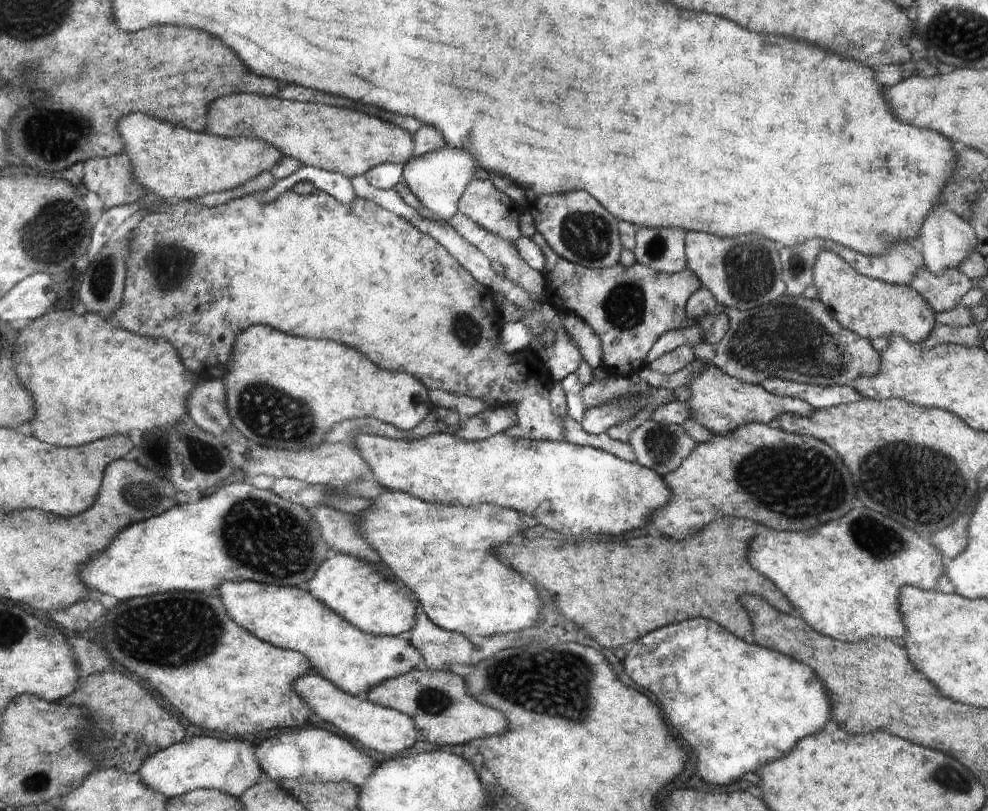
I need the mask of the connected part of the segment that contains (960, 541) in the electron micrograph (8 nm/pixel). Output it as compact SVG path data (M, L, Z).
M962 516L956 520L956 524L944 528L942 532L934 534L934 544L938 547L938 550L942 553L942 560L947 565L948 561L954 560L958 554L964 552L964 548L968 546L968 524L970 524L970 518L964 520Z

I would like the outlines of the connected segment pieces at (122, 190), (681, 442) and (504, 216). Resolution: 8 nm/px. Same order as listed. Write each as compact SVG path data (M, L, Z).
M128 153L90 159L84 163L84 173L86 188L100 196L107 210L148 196L149 190L137 179L132 155Z
M648 420L632 432L631 448L642 466L655 470L661 477L675 471L700 443L677 424Z
M474 179L459 200L458 212L499 237L516 242L521 236L519 216L525 211L491 180Z

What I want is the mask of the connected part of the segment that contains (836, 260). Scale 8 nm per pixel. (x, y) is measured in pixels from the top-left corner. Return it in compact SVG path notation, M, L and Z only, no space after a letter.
M820 251L814 268L818 300L830 309L842 328L868 340L900 335L909 343L922 346L937 324L935 309L924 297L908 285L897 285L873 279L859 273L838 253Z

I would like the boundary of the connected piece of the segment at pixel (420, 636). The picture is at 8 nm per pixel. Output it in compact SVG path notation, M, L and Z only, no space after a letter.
M413 598L413 601L415 602L415 605L417 606L416 622L414 623L414 626L411 628L411 630L408 632L407 638L423 654L426 668L438 669L441 671L450 671L450 668L452 668L452 666L456 666L456 664L460 664L460 666L470 665L471 661L472 661L472 654L474 654L474 652L480 650L480 648L477 648L463 634L460 634L459 632L447 631L446 629L443 629L443 628L440 628L439 626L436 626L427 617L427 614L423 611L420 604L416 604L416 600L414 600L414 598Z

